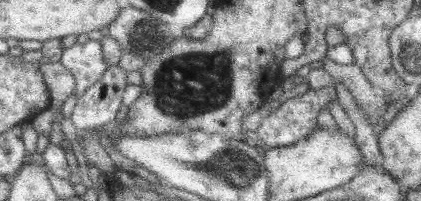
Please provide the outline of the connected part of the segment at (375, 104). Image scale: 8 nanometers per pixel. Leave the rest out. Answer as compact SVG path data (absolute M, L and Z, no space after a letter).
M324 57L323 69L332 77L333 84L345 85L350 90L355 102L368 115L369 123L378 123L380 115L386 109L387 99L365 78L363 71L356 65L340 65Z

